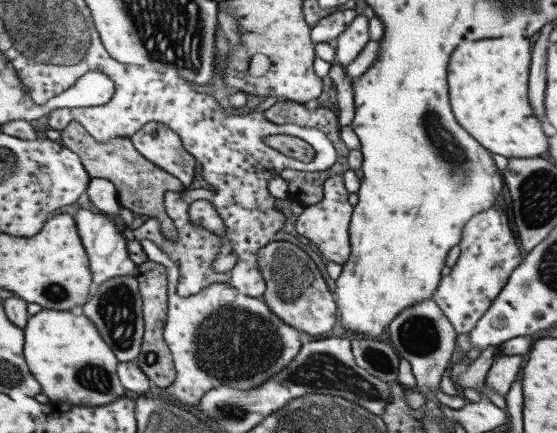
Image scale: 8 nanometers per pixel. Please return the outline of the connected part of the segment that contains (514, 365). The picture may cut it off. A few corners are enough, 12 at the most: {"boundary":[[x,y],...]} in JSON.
{"boundary":[[499,354],[484,385],[505,396],[519,369],[519,355]]}

